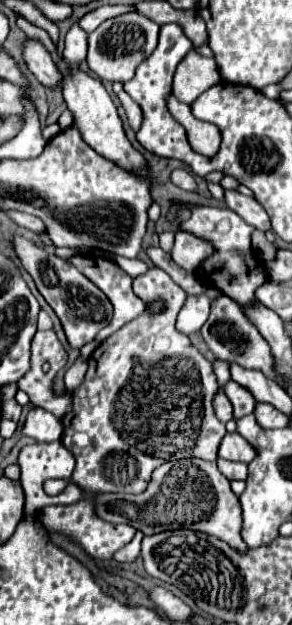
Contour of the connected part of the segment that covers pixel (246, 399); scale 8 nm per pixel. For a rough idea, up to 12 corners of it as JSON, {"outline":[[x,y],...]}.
{"outline":[[230,381],[224,387],[234,407],[234,419],[254,411],[250,391]]}

